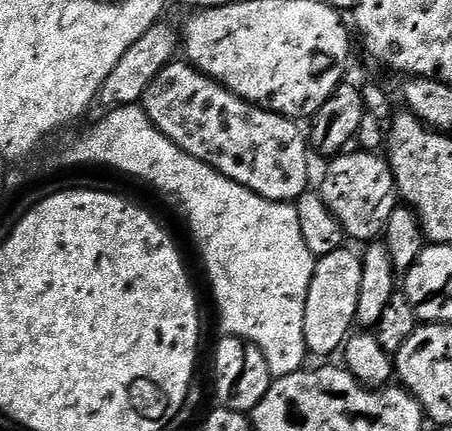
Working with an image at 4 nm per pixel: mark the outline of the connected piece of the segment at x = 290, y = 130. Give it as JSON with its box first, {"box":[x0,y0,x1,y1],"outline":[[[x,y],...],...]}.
{"box":[142,60,310,203],"outline":[[[173,60],[171,65],[166,66],[158,74],[154,83],[150,83],[150,87],[144,92],[142,108],[145,115],[154,123],[156,130],[169,137],[179,149],[226,175],[226,179],[262,195],[262,199],[294,203],[303,193],[309,192],[310,141],[305,130],[303,133],[296,126],[299,124],[291,117],[271,113],[260,105],[251,105],[249,101],[242,100],[239,95],[232,93],[213,77],[207,77],[201,69],[187,60]]]}

